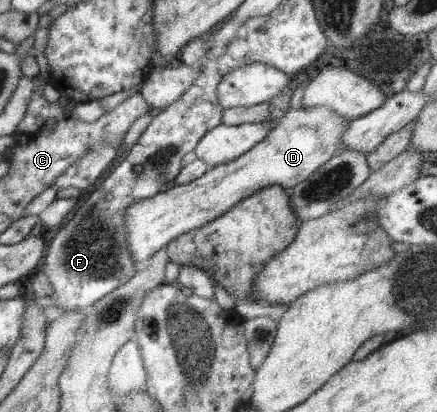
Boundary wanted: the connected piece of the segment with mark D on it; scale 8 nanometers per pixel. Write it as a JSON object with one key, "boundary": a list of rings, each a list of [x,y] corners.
{"boundary":[[[324,106],[301,107],[297,110],[287,109],[287,112],[279,118],[279,122],[269,132],[256,142],[247,152],[207,169],[201,177],[185,185],[173,185],[167,190],[155,193],[149,198],[132,202],[127,206],[122,216],[127,235],[127,250],[131,260],[139,267],[154,252],[166,246],[166,244],[177,238],[180,234],[199,228],[211,222],[214,218],[221,216],[231,206],[243,201],[247,195],[264,189],[266,186],[279,185],[284,189],[293,188],[299,182],[306,181],[320,166],[323,166],[335,153],[342,148],[340,140],[346,133],[348,121],[340,117],[333,109]]]}

